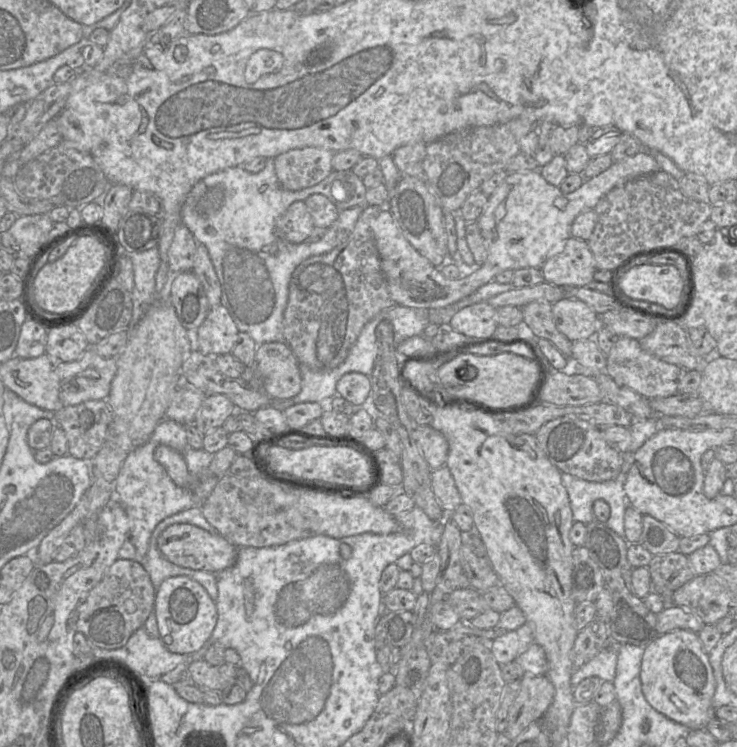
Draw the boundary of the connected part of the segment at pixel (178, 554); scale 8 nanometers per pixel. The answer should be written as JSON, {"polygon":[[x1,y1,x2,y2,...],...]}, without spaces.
{"polygon":[[175,523,168,526,158,537,157,546,161,554,171,563,196,571,220,572,234,565,237,559,238,547,230,543,220,534,211,534,208,531,184,523]]}

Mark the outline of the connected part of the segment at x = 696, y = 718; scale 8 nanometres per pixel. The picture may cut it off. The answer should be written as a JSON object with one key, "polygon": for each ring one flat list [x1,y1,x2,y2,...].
{"polygon":[[676,629,659,635,645,648,641,661,640,681,642,693,649,705,668,719,688,727,690,730,705,730,707,724,715,717,713,696,716,681,708,654,703,650,697,633]]}

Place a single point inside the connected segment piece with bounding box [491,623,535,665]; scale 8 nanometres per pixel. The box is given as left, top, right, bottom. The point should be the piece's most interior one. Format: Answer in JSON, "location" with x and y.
{"location":[506,648]}

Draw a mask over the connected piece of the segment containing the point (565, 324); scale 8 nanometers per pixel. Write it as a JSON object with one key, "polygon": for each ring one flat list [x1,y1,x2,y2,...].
{"polygon":[[564,297,552,304,556,328,570,341,594,338,603,327,599,315,585,302]]}

